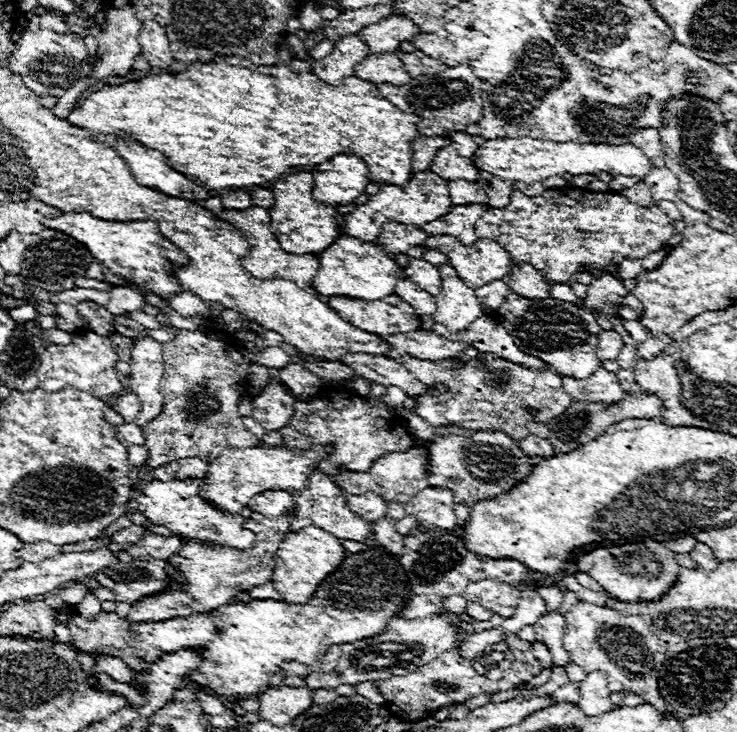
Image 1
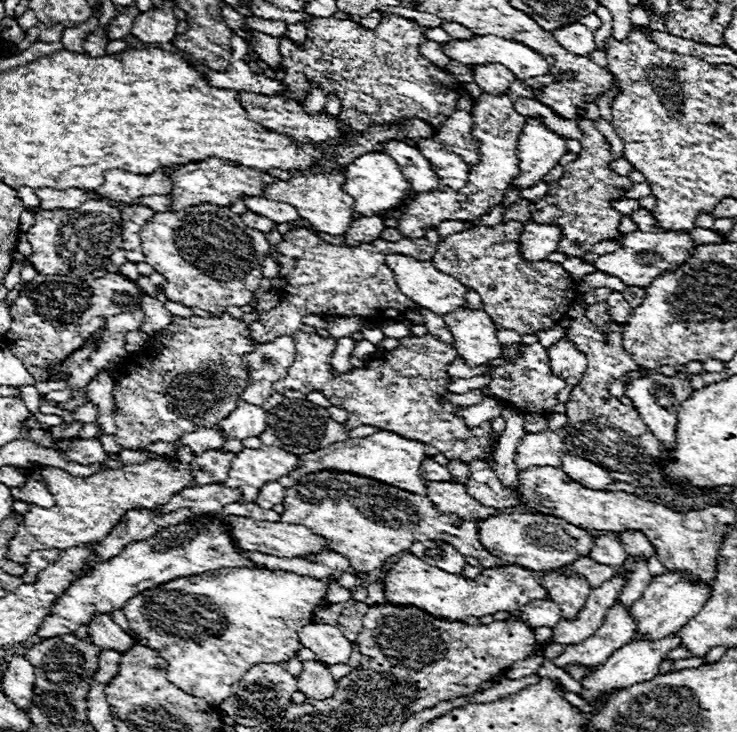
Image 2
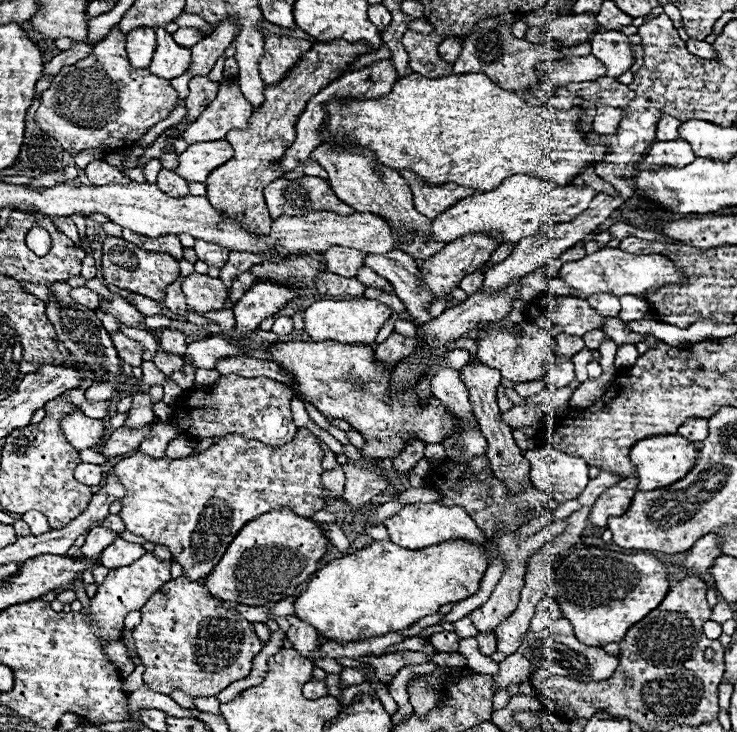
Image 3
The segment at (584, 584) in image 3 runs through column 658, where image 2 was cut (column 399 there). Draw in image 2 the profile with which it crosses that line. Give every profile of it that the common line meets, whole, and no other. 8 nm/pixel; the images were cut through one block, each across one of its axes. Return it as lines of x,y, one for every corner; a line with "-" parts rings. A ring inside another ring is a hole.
404,554
384,576
386,602
400,606
420,606
430,614
438,614
448,620
462,620
466,616
486,616
494,612
512,612
532,600
548,600
548,592
538,584
532,570
524,570
512,564
498,568
482,568
482,572
470,580
460,574
450,574
436,566
430,566
414,554

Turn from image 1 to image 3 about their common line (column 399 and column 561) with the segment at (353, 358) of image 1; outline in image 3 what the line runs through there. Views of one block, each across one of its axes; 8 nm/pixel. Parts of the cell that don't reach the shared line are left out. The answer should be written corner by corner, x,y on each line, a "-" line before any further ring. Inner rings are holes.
570,360
566,362
554,362
546,368
546,388
562,388
568,386
574,380
574,364

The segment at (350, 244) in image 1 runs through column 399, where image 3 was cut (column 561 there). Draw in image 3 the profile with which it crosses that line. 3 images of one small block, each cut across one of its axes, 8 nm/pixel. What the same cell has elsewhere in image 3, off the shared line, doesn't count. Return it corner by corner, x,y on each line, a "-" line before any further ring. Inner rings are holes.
602,248
594,254
584,256
582,260
564,262
560,268
560,280
566,282
580,298
588,298
596,292
610,292
614,296
622,294
634,294
644,296
648,290
654,290
658,286
664,286
666,282
684,282
684,272
674,266
672,260
668,260
662,254
628,254
620,248

